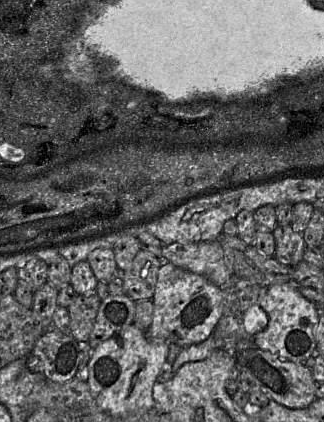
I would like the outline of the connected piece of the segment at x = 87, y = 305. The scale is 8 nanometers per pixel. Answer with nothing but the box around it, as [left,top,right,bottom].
[68,295,101,341]

